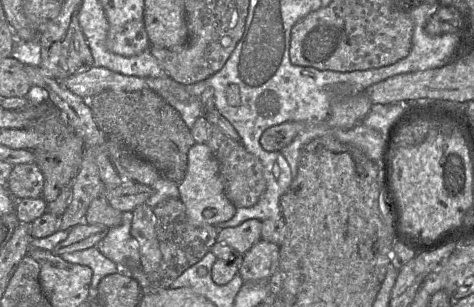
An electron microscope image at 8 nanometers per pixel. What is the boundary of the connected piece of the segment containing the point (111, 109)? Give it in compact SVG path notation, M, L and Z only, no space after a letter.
M150 88L117 92L106 90L89 100L98 128L109 138L152 163L162 177L181 183L186 175L188 152L195 144L178 110L168 98Z

